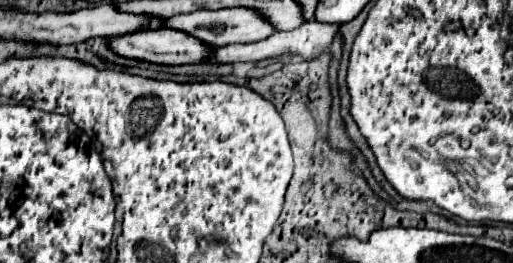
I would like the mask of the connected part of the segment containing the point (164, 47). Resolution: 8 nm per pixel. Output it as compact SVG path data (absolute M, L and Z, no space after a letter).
M138 29L134 33L126 33L120 37L110 37L108 49L114 51L120 57L126 59L138 59L148 61L154 65L184 65L184 63L202 63L204 57L212 51L202 41L196 41L194 37L186 33L178 33L174 29Z

